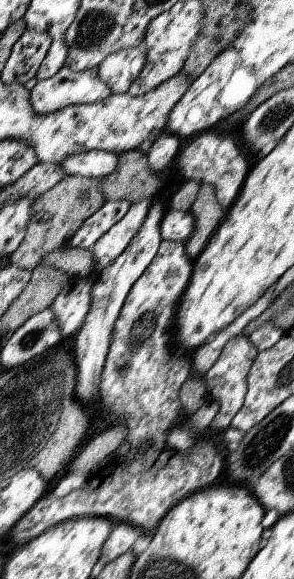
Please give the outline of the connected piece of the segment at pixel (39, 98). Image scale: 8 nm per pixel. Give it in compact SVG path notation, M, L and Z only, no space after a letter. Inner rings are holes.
M63 66L53 77L37 82L30 91L30 104L37 114L46 116L68 105L104 100L111 93L99 79L98 68L76 72Z

